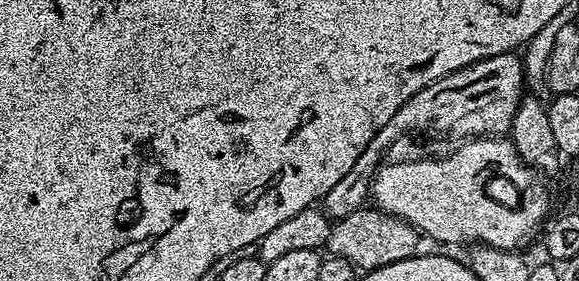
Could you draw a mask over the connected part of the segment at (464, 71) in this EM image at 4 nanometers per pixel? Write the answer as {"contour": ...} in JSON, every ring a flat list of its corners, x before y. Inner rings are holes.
{"contour":[[517,53,497,54,460,68,432,84,428,84,416,96,409,98,392,116,392,120,364,148,364,152,352,164,352,168,320,199,320,206,331,219,337,220,363,209,367,201,374,172,383,161,382,153,401,134,414,134,417,130,435,130,438,134,463,134,463,139,483,136,502,136,510,129,512,116,516,116,518,102,524,97,522,60]]}

